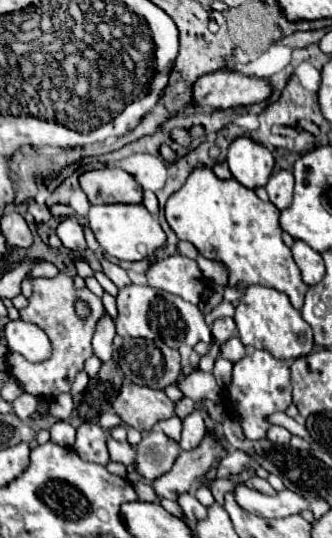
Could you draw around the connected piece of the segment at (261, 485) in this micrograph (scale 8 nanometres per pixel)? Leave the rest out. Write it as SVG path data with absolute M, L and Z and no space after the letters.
M251 477L249 481L245 481L247 487L253 487L255 491L261 491L265 495L277 495L277 491L267 483L267 479L261 479L261 477Z

